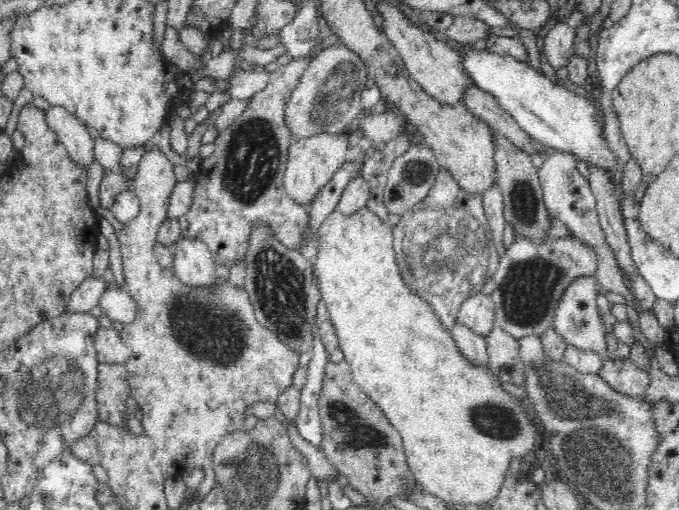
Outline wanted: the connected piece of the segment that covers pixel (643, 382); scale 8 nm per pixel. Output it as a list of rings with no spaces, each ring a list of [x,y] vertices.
[[[604,357],[598,374],[612,389],[628,397],[643,396],[650,384],[650,375],[646,369],[640,369],[632,359]]]

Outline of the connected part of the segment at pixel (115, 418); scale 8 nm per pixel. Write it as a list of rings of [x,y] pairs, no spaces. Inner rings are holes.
[[[99,363],[96,389],[98,420],[130,431],[123,417],[128,411],[126,400],[131,396],[128,379],[125,365]]]

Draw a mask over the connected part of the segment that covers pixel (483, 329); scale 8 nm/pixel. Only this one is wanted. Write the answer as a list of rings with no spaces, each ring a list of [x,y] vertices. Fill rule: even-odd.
[[[476,292],[459,306],[457,321],[484,338],[495,327],[494,319],[495,310],[491,295]]]

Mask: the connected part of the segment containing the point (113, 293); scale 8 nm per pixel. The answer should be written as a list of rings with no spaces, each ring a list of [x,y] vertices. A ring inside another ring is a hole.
[[[124,288],[107,289],[100,296],[98,305],[113,322],[121,322],[122,325],[131,324],[138,312],[136,299]]]

